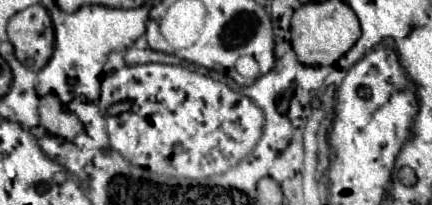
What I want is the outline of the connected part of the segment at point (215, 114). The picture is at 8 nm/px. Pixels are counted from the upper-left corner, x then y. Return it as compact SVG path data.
M139 64L123 66L101 84L99 110L107 122L111 146L133 166L151 168L157 174L175 178L201 178L223 174L237 166L259 142L265 114L247 96L233 92L225 84L197 74L185 66Z

